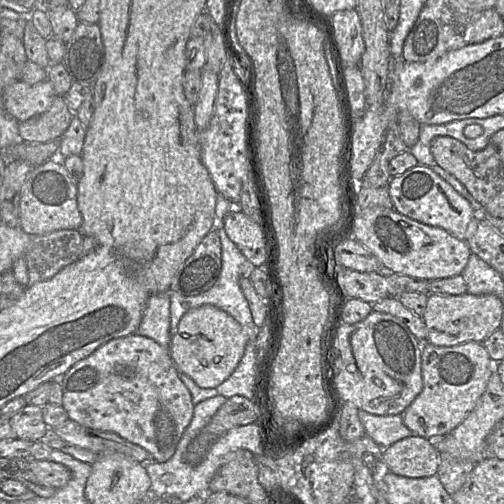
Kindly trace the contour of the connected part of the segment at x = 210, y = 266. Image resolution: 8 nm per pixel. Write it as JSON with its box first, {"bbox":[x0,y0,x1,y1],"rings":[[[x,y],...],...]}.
{"bbox":[170,230,221,296],"rings":[[[211,230],[179,268],[172,279],[170,290],[183,296],[205,293],[218,280],[221,268],[221,241],[217,230]]]}

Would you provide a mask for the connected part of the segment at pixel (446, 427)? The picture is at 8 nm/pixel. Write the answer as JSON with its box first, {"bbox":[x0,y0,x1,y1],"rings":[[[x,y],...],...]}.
{"bbox":[401,342,494,439],"rings":[[[425,342],[422,344],[421,369],[422,391],[401,415],[413,435],[429,439],[448,434],[473,411],[494,371],[494,363],[483,343],[439,347]]]}

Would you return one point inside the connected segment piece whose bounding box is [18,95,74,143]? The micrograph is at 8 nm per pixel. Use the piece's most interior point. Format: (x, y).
(50, 125)

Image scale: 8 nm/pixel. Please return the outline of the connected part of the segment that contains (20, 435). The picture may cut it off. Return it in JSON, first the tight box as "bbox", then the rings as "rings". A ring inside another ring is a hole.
{"bbox":[9,405,51,442],"rings":[[[26,405],[10,417],[9,422],[18,439],[37,442],[51,434],[40,406]]]}

